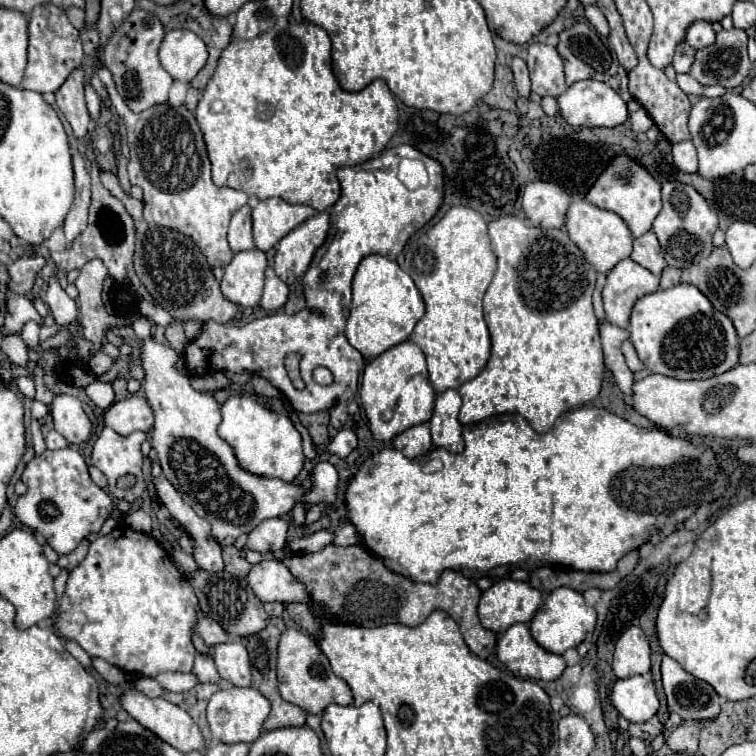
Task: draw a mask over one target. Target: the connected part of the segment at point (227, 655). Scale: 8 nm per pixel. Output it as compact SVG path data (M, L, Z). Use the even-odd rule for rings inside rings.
M228 641L212 649L212 659L220 677L236 687L250 687L252 683L251 663L242 641Z

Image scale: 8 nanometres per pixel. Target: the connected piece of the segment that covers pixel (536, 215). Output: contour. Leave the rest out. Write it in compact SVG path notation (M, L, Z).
M532 181L524 187L522 209L528 221L542 229L562 229L570 195L554 183Z

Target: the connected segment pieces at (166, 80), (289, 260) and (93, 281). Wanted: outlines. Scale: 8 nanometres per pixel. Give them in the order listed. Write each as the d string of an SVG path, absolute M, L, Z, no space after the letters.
M134 9L130 17L112 33L104 45L104 65L110 69L116 89L134 113L142 113L154 105L168 101L172 77L164 71L158 59L158 47L164 37L164 27L154 13Z
M322 211L280 239L274 257L274 271L284 283L292 285L306 273L314 251L326 239L328 225L330 215Z
M94 259L90 263L86 263L82 269L80 269L80 277L76 279L76 287L78 287L78 311L80 311L80 323L84 325L82 327L82 333L86 339L90 339L94 345L100 345L102 337L106 331L110 331L112 327L126 327L126 325L132 325L134 317L124 317L124 315L110 315L102 303L102 283L104 279L108 277L108 271L106 267L102 265L102 261Z

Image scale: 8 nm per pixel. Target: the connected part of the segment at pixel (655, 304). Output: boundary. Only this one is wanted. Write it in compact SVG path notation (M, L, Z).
M688 283L640 297L632 307L628 331L640 361L652 373L674 379L706 379L738 365L738 337L732 321L714 311L708 297Z

